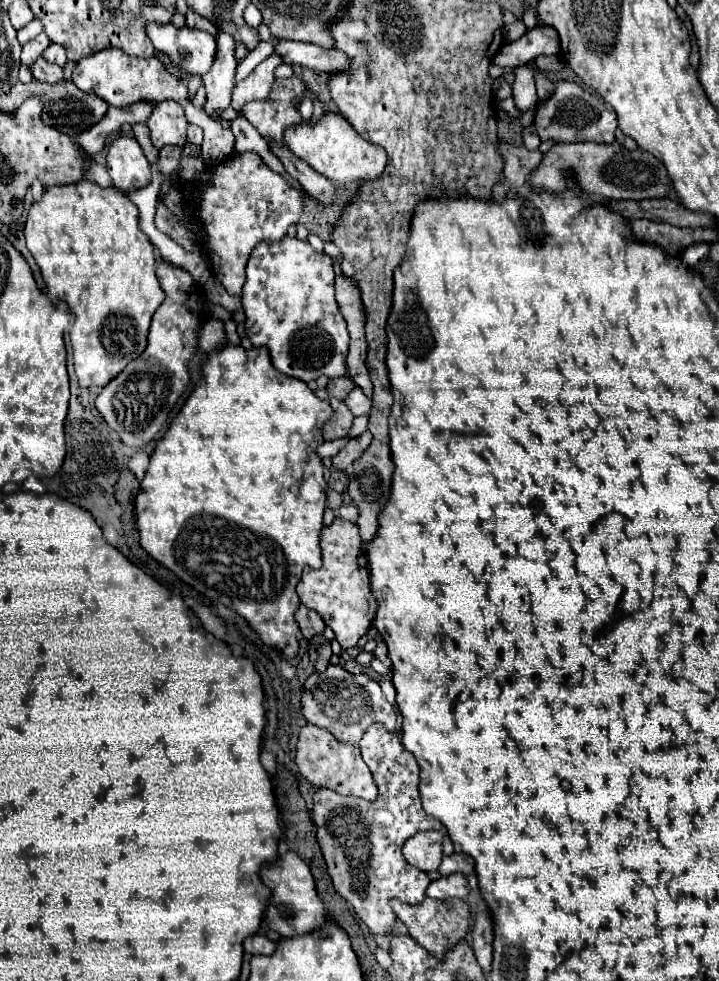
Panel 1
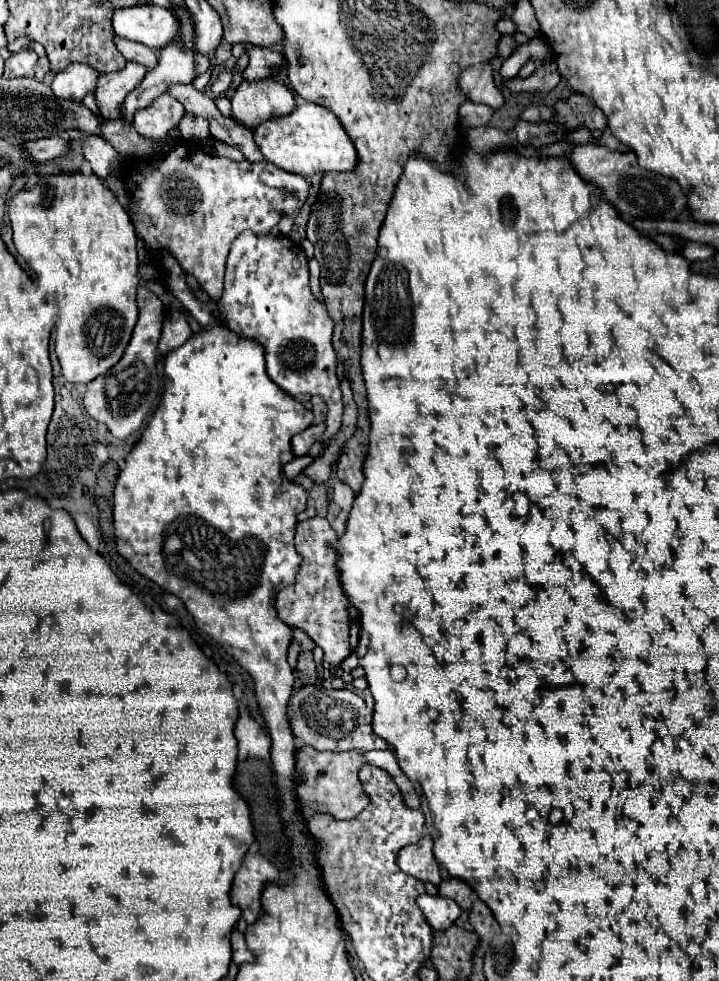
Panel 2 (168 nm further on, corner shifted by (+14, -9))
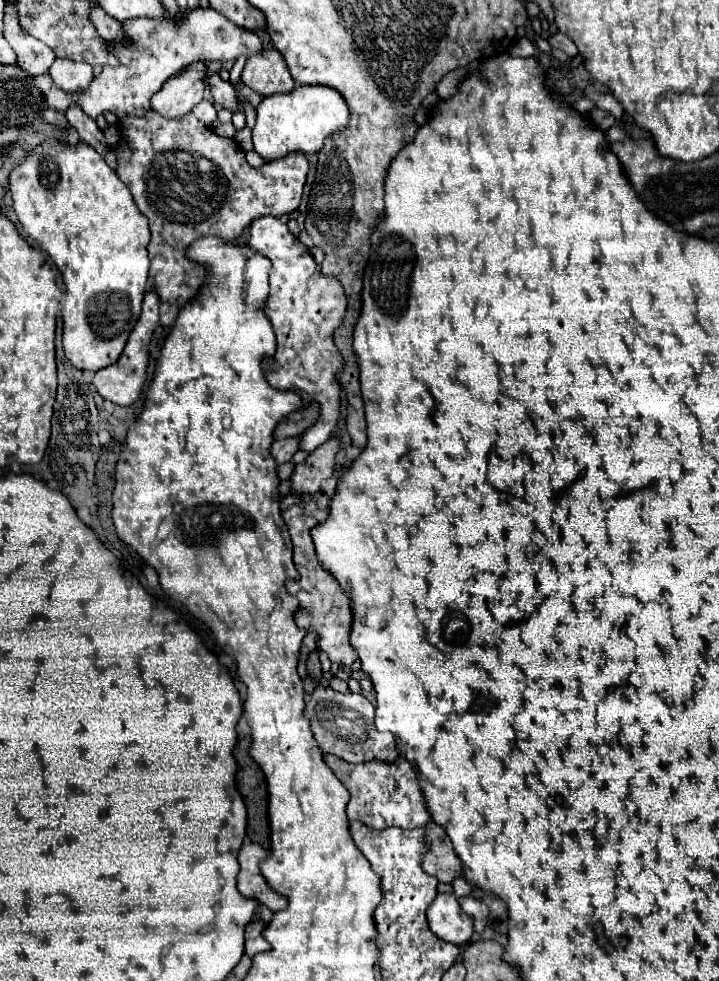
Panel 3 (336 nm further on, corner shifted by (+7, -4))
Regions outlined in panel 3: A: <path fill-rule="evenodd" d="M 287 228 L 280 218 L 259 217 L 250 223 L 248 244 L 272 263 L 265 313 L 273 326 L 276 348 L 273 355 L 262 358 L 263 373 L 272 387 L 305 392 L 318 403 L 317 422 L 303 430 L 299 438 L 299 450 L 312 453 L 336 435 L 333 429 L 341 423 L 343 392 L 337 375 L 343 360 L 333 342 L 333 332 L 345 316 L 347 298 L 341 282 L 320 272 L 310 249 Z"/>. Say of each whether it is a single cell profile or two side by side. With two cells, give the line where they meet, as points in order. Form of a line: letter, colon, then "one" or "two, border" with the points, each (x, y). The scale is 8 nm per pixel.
A: one

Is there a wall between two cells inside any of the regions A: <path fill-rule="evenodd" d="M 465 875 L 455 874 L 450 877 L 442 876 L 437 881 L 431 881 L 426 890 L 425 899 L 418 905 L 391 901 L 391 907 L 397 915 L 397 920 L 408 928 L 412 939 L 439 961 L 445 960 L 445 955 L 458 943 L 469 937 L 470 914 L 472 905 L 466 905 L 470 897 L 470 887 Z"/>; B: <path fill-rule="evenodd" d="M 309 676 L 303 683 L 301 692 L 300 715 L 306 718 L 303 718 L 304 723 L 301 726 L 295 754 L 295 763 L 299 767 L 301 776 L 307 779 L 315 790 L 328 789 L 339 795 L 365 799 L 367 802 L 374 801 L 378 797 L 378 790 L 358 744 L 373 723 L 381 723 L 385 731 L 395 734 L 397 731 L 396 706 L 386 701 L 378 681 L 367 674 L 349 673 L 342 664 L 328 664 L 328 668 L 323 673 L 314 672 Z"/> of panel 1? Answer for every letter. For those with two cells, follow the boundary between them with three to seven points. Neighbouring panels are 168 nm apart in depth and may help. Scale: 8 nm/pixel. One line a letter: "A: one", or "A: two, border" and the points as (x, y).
A: two, border (425, 896), (427, 895), (438, 900), (449, 898), (462, 898), (465, 900)
B: two, border (304, 722), (307, 721), (326, 729), (340, 741), (357, 745)

